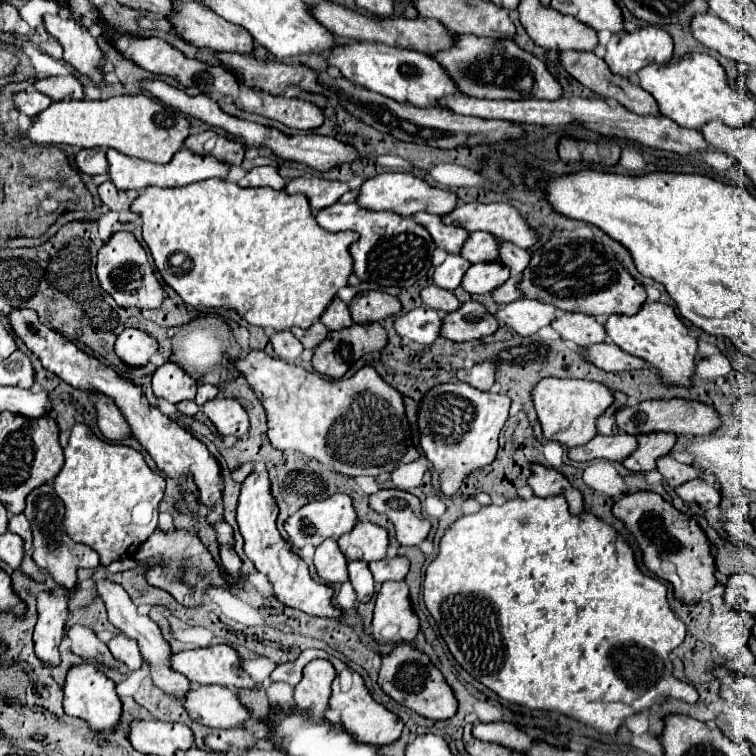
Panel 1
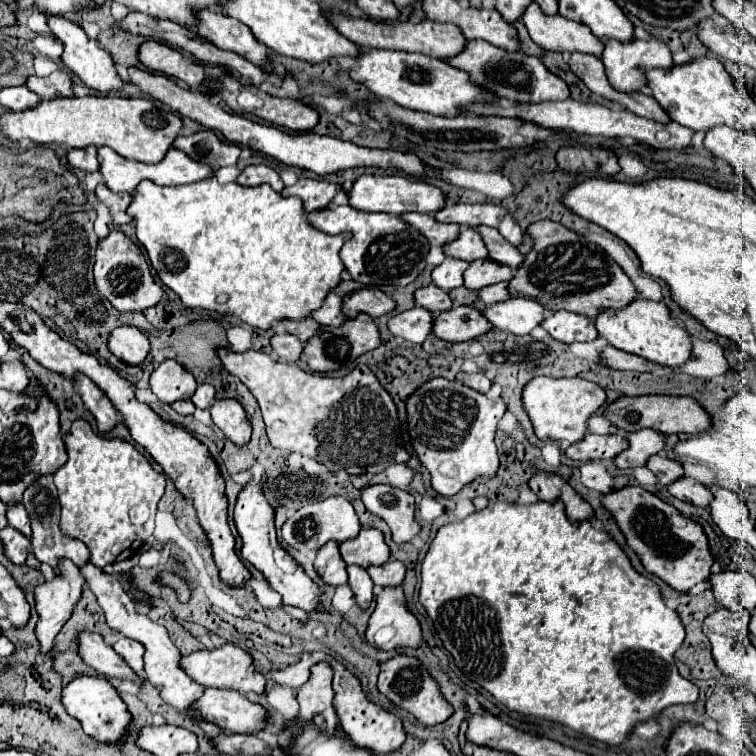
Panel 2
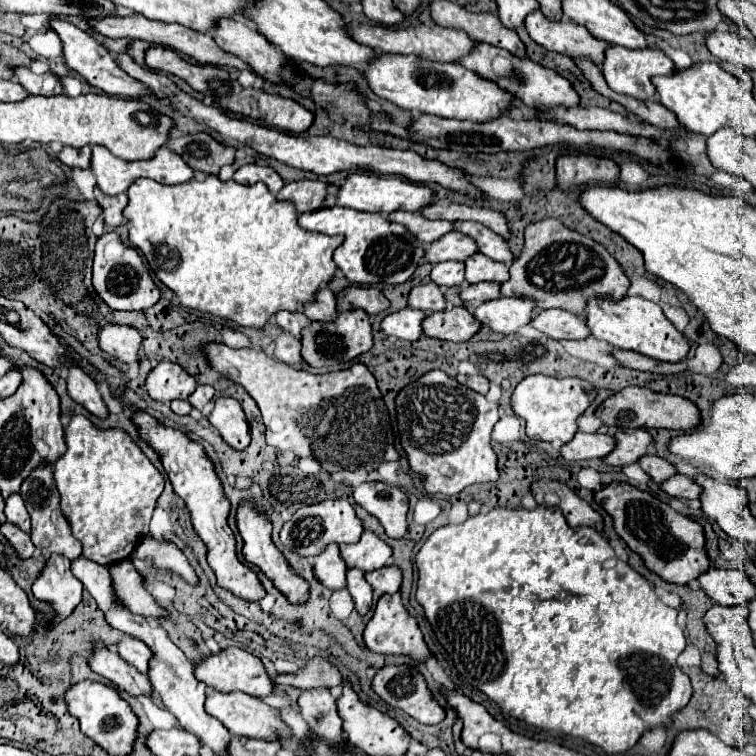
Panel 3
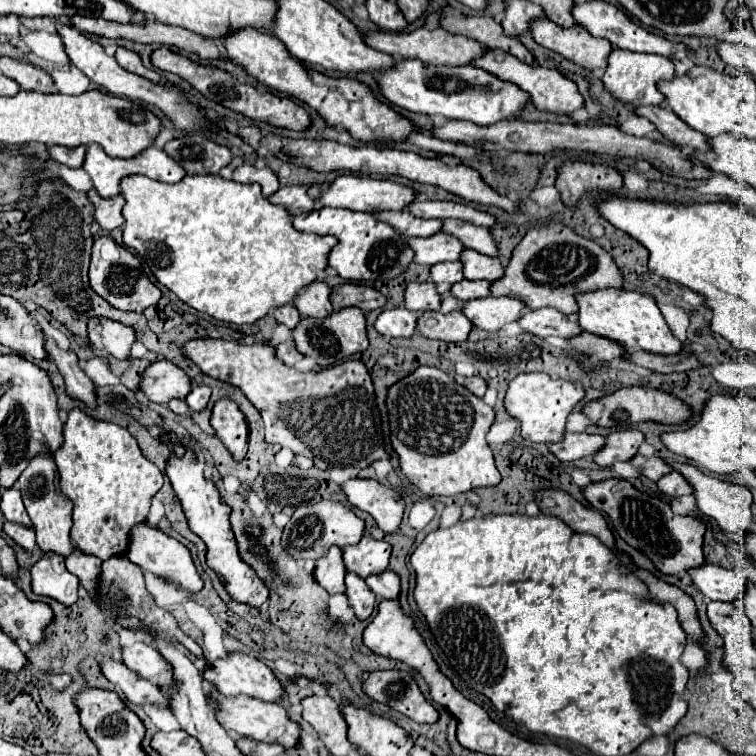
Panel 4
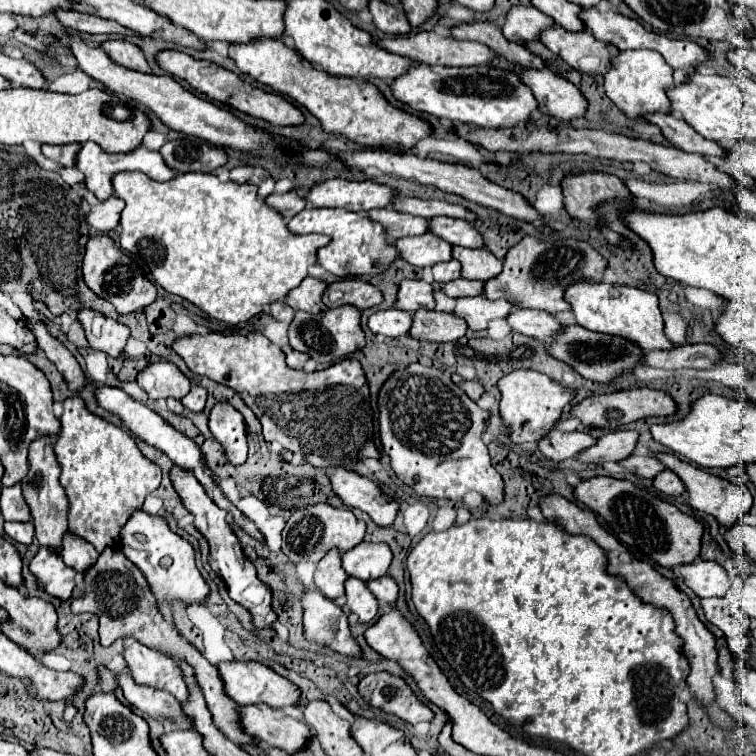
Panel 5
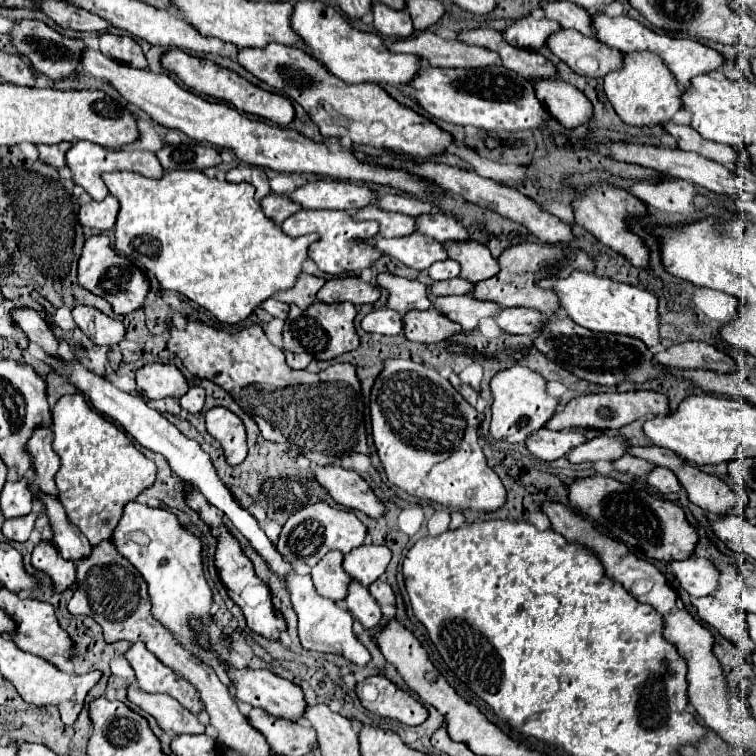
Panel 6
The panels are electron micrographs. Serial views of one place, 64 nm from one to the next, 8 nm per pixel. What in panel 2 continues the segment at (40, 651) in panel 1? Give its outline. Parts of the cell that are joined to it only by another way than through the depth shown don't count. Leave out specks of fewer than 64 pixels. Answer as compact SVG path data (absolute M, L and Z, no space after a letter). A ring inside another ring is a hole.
M62 560L60 570L60 576L56 576L52 582L36 586L34 590L36 610L40 614L40 620L36 624L36 638L44 654L52 652L58 632L72 616L72 608L82 596L84 578L80 574L80 568L68 560Z

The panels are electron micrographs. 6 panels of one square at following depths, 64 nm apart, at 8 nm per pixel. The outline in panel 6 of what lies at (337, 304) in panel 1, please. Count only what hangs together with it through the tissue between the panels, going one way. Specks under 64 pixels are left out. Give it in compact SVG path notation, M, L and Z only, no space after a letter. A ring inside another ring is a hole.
M300 274L300 278L298 278L294 288L278 292L274 298L282 300L286 304L296 304L298 308L308 308L308 306L312 306L316 302L316 294L324 286L324 282L326 282L324 278Z

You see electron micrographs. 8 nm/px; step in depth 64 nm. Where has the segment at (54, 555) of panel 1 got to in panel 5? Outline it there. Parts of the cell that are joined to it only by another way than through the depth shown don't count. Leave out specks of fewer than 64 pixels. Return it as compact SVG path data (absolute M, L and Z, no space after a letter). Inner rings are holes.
M42 436L36 442L32 442L28 464L30 464L28 474L22 478L20 486L22 486L24 500L26 500L30 514L32 514L32 522L36 528L36 540L40 542L40 546L46 546L46 548L60 552L62 550L62 538L68 532L68 508L70 508L70 504L68 504L66 494L58 482L60 464L56 462L56 454L52 450L52 440L48 436Z

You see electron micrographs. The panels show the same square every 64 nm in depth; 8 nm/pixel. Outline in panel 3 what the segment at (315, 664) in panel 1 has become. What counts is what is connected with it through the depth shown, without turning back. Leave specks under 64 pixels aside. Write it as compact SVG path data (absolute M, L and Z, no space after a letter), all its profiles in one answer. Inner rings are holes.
M310 688L310 690L304 690L298 698L298 704L300 704L300 712L302 712L302 718L308 722L310 730L320 736L322 740L330 742L330 744L342 744L344 742L344 736L342 736L342 720L336 712L336 698L330 694L330 688Z

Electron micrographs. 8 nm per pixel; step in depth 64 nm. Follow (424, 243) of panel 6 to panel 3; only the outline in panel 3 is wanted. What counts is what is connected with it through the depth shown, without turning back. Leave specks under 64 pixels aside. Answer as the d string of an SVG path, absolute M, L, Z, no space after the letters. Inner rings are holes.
M450 232L442 236L440 240L430 244L430 250L426 252L426 262L442 262L442 260L466 260L474 254L478 254L476 242L462 234L462 232Z

